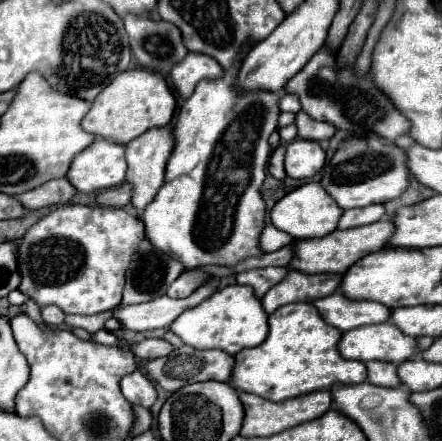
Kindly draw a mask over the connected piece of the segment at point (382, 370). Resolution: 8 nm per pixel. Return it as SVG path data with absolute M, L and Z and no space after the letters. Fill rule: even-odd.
M368 361L368 381L380 387L398 387L400 379L396 373L396 365L394 363L386 363L386 361Z

